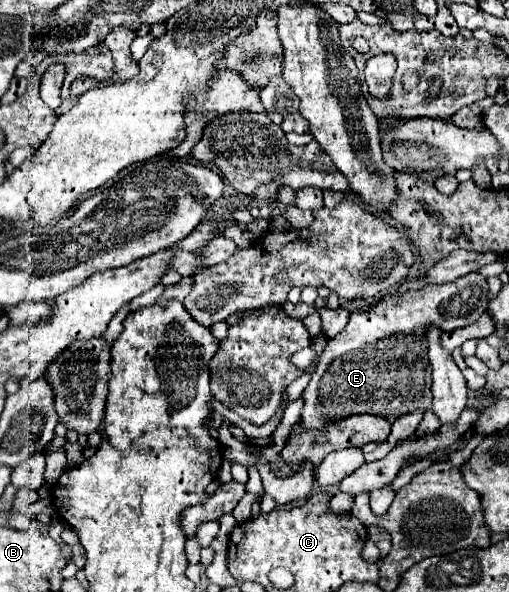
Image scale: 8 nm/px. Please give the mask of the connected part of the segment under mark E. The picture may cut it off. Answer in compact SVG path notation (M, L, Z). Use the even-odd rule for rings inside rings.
M478 272L456 278L446 284L430 284L420 290L410 290L402 294L388 294L372 306L372 310L350 314L346 328L334 336L324 348L316 372L312 374L310 384L304 390L304 408L302 408L302 424L306 428L324 428L330 422L346 418L348 414L378 414L388 422L394 422L398 416L414 412L418 408L428 410L432 404L432 370L428 360L428 342L426 330L436 326L440 330L456 330L464 328L480 318L480 314L488 306L488 282Z

